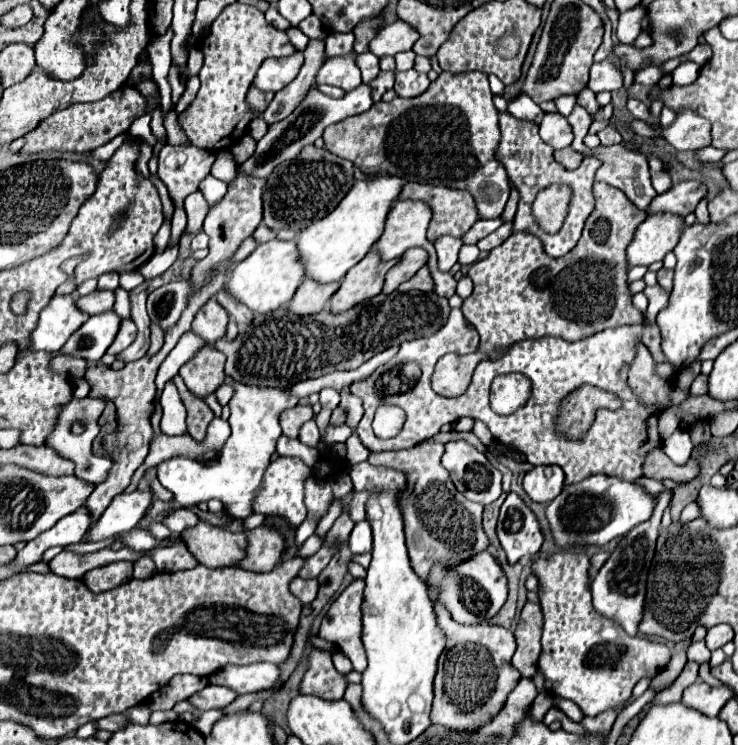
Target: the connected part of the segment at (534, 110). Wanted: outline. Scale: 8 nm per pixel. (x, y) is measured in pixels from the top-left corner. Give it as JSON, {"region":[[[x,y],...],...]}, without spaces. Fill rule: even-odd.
{"region":[[[520,92],[516,98],[508,100],[508,110],[512,110],[512,116],[518,118],[526,118],[532,122],[540,122],[544,112],[540,106],[536,106],[532,100],[528,100],[528,96],[524,92]]]}

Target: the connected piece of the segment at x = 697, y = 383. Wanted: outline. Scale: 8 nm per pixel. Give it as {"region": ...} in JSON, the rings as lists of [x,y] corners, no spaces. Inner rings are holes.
{"region":[[[699,374],[692,382],[689,393],[692,395],[703,395],[708,392],[708,376]]]}

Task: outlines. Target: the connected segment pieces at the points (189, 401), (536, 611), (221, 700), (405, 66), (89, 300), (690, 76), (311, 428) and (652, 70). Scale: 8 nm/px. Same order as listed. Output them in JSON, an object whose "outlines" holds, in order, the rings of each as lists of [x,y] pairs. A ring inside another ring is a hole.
{"outlines":[[[[179,375],[173,378],[173,382],[178,389],[182,402],[186,404],[186,412],[188,412],[188,418],[186,418],[188,434],[194,440],[202,440],[206,436],[206,428],[208,428],[210,420],[214,418],[214,412],[200,398],[192,396],[192,392],[189,391]]],[[[526,604],[518,622],[518,628],[514,632],[516,636],[516,654],[512,658],[512,664],[516,670],[520,670],[522,676],[532,678],[536,672],[536,660],[540,656],[540,632],[542,632],[544,616],[538,604]]],[[[208,684],[204,690],[200,690],[196,696],[190,696],[188,702],[198,710],[210,710],[210,708],[226,708],[238,694],[230,688]]],[[[408,50],[404,54],[396,54],[396,66],[398,66],[398,70],[410,70],[414,66],[414,58],[416,58],[414,50]]],[[[96,290],[94,294],[88,294],[88,296],[78,298],[76,300],[76,306],[80,306],[80,310],[84,314],[88,314],[88,316],[96,316],[96,314],[108,312],[114,306],[114,292]]],[[[684,60],[684,62],[680,62],[680,66],[672,72],[674,84],[684,86],[684,84],[694,82],[696,76],[698,76],[698,70],[700,70],[700,66],[698,66],[696,62],[692,62],[692,60]]],[[[308,420],[300,428],[300,442],[308,444],[308,446],[316,446],[320,442],[320,432],[318,432],[318,426],[316,426],[316,420]]],[[[648,66],[644,70],[638,70],[634,76],[634,84],[642,84],[642,86],[654,86],[654,82],[658,82],[662,78],[662,72],[658,66]]]]}

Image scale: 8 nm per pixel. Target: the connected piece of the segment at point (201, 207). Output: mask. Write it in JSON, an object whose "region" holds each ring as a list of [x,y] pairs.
{"region":[[[197,190],[184,200],[184,209],[187,214],[187,231],[194,233],[203,226],[203,221],[208,213],[208,204],[202,196],[202,192]]]}

